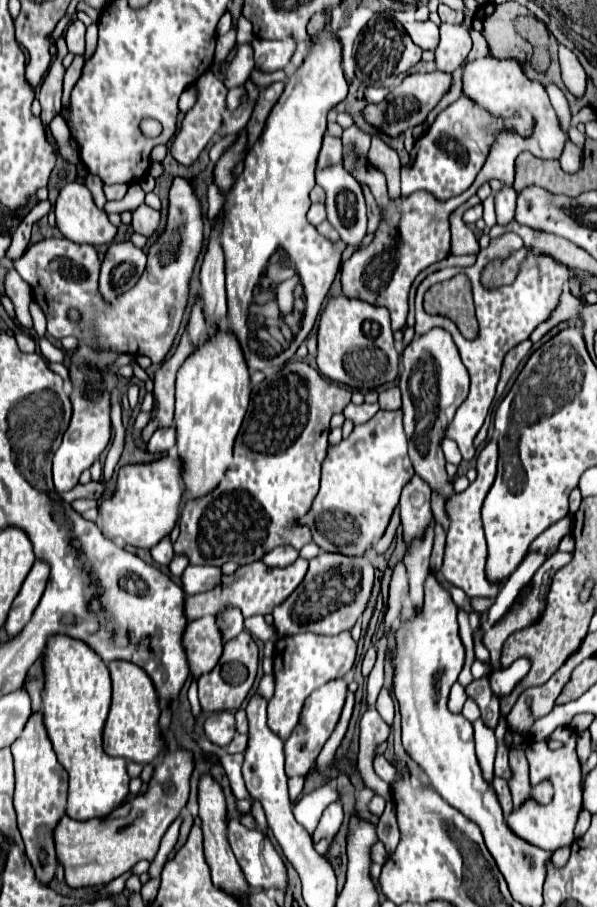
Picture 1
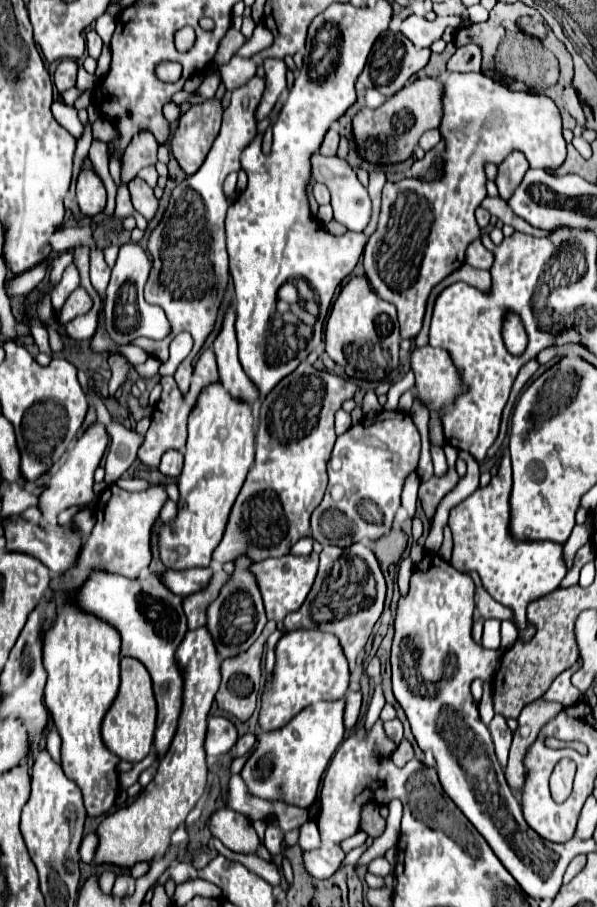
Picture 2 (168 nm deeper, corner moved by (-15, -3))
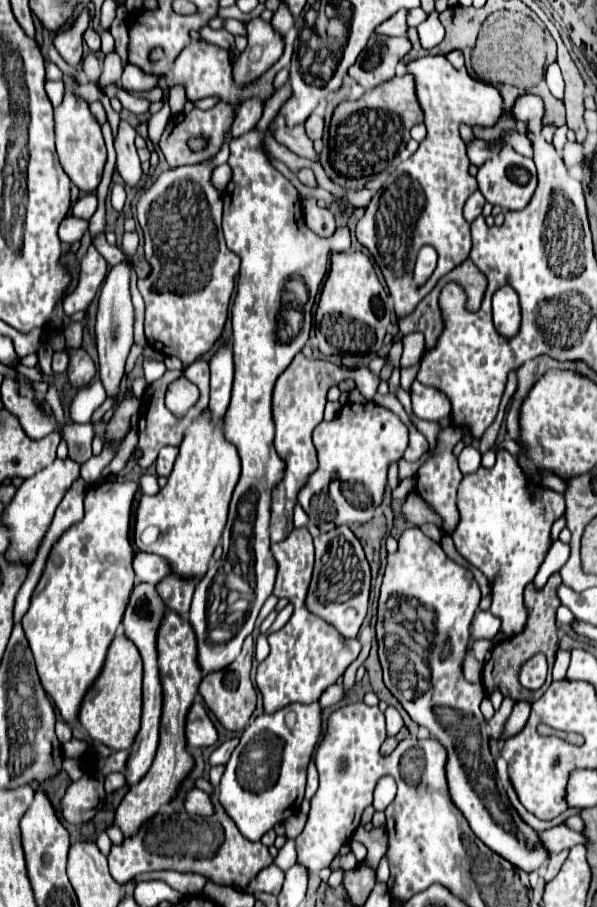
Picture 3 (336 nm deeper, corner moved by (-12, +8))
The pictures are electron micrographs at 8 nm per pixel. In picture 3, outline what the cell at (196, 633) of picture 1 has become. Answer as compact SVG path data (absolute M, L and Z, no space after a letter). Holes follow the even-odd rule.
M168 612L164 618L164 626L160 626L160 678L164 686L164 710L162 710L162 724L160 724L160 746L156 758L148 770L148 774L128 790L124 800L114 812L114 824L122 830L124 838L132 838L144 822L154 818L162 804L172 802L176 798L178 788L186 780L186 776L194 770L194 758L186 750L186 716L194 698L198 694L198 686L204 678L200 662L198 662L198 646L196 634L192 624L176 612Z

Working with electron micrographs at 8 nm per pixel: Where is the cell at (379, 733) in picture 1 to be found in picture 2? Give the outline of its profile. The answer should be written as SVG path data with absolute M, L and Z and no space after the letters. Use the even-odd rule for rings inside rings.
M391 719L391 721L385 721L385 733L389 739L394 743L400 743L404 737L403 725L399 719Z

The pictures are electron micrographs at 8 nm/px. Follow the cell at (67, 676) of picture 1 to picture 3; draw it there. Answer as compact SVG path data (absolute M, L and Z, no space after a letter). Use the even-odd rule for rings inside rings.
M120 478L88 488L82 522L68 528L54 544L30 608L22 618L46 694L54 700L64 722L74 726L74 738L90 746L92 738L76 728L76 722L86 692L104 668L108 646L122 622L126 600L134 586L132 560L136 548L130 546L130 520L138 490L138 482Z

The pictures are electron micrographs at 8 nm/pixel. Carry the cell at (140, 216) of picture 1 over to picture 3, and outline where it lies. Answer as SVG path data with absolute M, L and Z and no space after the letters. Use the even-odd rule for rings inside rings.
M120 120L120 128L118 128L118 138L114 140L116 146L116 168L124 180L126 188L138 188L140 180L142 180L142 168L140 168L140 160L138 160L138 152L134 146L134 138L136 138L136 130Z

